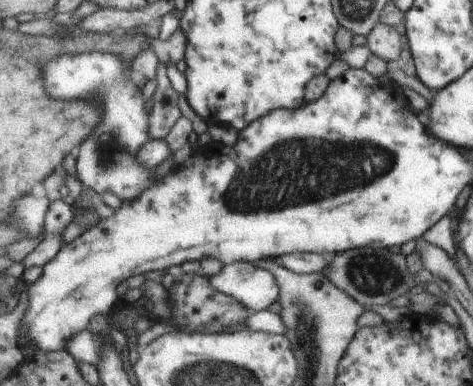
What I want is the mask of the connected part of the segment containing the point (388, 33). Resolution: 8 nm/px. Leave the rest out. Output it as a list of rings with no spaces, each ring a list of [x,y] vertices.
[[[376,22],[365,39],[370,54],[372,53],[388,63],[390,63],[390,59],[396,59],[400,53],[400,35],[392,29],[392,26]]]

